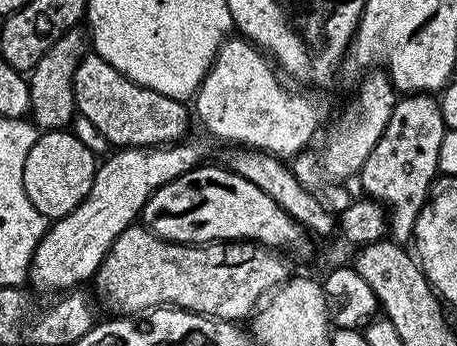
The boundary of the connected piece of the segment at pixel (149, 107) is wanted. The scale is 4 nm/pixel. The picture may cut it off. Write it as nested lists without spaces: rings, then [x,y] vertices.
[[[90,52],[77,64],[73,76],[73,103],[78,114],[81,113],[93,124],[93,129],[101,137],[106,137],[113,147],[144,149],[164,147],[180,142],[189,129],[191,109],[184,100],[168,97],[159,91],[151,91],[115,71],[107,59],[98,53]]]

